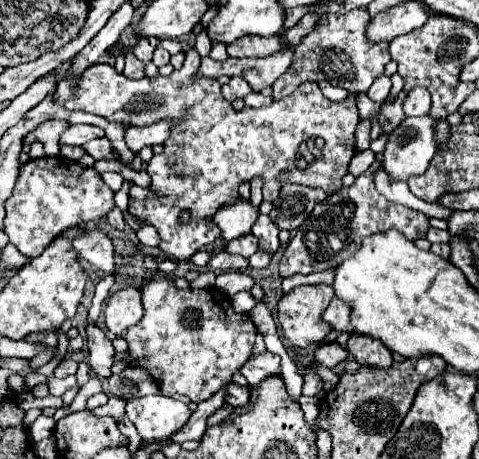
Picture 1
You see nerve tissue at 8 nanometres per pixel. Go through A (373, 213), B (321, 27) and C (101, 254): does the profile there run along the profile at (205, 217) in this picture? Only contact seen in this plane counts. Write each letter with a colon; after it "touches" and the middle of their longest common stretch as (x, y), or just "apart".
A: touches (334, 192)
B: touches (295, 89)
C: apart

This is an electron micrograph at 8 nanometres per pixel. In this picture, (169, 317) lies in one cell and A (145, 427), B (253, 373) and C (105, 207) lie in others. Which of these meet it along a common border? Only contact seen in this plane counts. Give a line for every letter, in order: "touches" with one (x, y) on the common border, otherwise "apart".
A: touches (165, 395)
B: touches (244, 362)
C: apart

